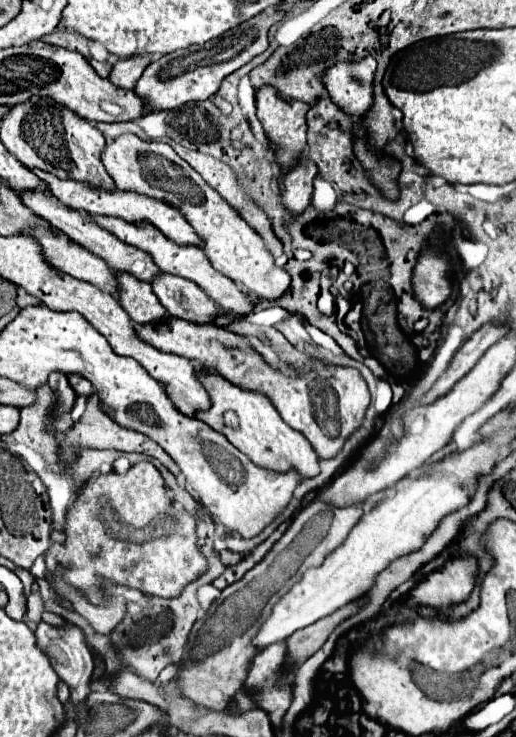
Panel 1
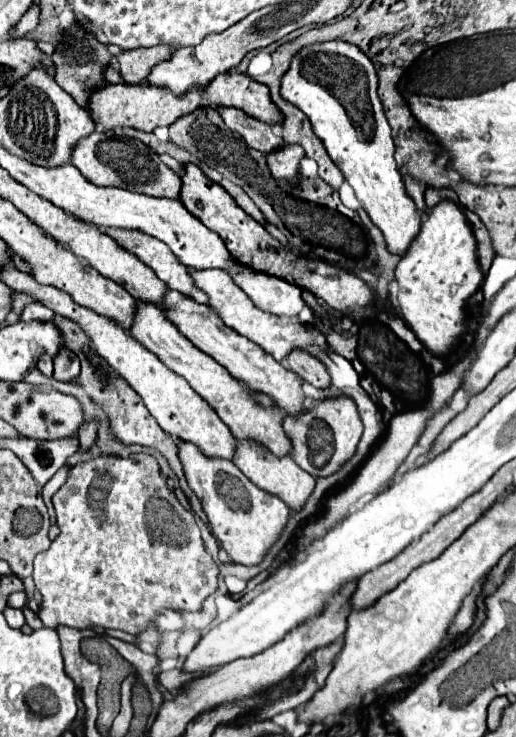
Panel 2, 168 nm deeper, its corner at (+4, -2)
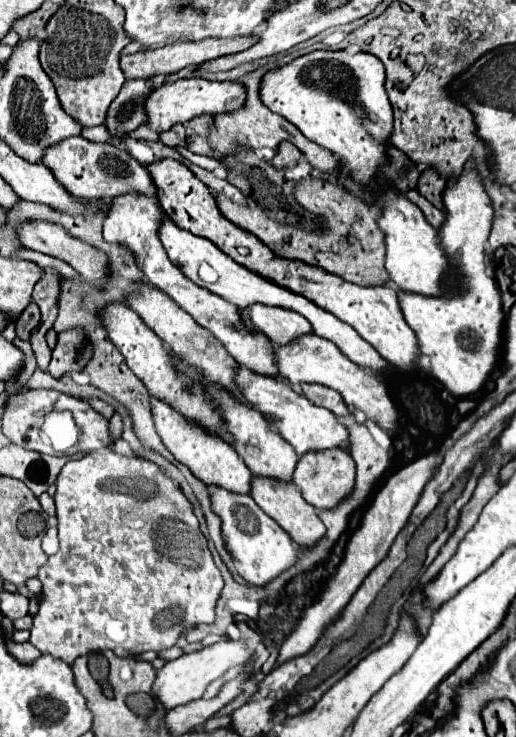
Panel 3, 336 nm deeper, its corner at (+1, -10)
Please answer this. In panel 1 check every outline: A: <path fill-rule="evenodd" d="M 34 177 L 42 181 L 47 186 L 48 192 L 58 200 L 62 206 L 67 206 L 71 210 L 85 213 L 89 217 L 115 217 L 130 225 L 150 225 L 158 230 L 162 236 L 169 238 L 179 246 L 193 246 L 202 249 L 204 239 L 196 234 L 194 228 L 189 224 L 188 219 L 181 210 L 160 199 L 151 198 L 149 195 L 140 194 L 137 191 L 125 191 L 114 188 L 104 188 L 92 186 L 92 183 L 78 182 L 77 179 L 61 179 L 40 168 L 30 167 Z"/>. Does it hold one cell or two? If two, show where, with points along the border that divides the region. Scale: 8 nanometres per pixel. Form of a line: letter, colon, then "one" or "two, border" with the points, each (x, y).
A: one

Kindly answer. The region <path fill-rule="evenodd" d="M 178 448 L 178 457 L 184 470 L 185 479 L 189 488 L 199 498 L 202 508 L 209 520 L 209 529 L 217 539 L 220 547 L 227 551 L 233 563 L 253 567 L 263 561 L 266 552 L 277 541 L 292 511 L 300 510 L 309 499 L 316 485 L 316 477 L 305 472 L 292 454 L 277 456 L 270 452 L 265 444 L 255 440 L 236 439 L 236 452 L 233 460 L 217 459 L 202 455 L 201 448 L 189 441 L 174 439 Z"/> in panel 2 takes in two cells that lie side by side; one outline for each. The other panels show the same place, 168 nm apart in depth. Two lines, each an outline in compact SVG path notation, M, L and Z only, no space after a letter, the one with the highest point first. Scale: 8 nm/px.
M174 439L189 488L199 498L209 529L233 563L253 567L263 561L292 514L284 500L258 488L232 460L202 455L189 441Z
M236 439L236 452L232 461L237 464L241 472L253 484L258 486L258 488L265 489L266 492L279 496L281 500L286 502L291 511L300 510L306 500L309 499L309 495L313 492L313 489L315 489L316 477L309 475L309 472L305 472L295 462L292 454L283 456L274 455L273 452L270 452L269 448L265 447L265 444L256 443L255 440Z

